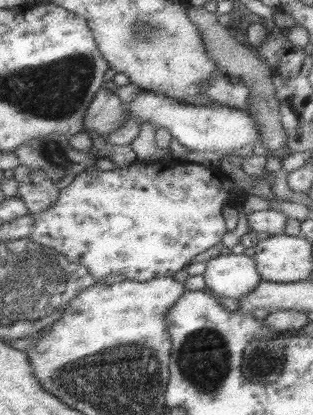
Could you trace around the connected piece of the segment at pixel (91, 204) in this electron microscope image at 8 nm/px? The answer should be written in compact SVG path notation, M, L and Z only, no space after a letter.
M182 160L182 164L172 165L172 167L164 167L152 169L145 162L138 163L138 165L127 165L126 167L114 168L110 170L99 170L98 167L92 166L86 168L79 174L76 174L73 180L59 192L56 201L52 205L49 205L44 211L38 212L38 215L34 215L34 223L31 225L30 233L27 238L38 245L42 245L46 248L53 249L54 252L59 253L66 258L66 261L70 263L77 263L83 265L96 281L98 279L106 279L120 273L124 275L125 279L134 281L148 281L156 277L172 277L174 273L178 273L180 269L188 266L188 261L192 259L198 253L210 249L212 245L220 242L222 235L225 233L225 222L222 218L222 205L240 204L251 193L247 187L238 187L229 178L224 177L217 170L216 165L207 165L204 169L203 165L190 163L188 160Z

